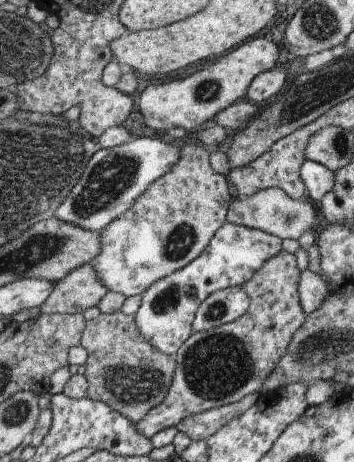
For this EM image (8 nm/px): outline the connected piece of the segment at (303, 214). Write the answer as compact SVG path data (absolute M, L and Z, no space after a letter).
M267 188L247 198L233 199L227 211L227 223L259 229L281 239L299 240L305 232L316 232L315 220L315 210L306 198L293 200L281 188Z

